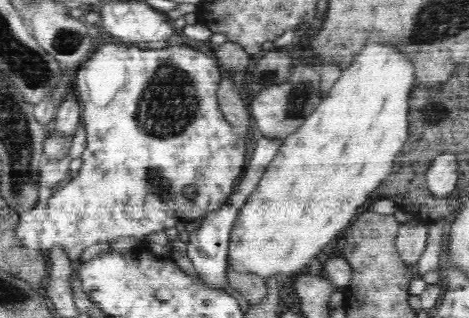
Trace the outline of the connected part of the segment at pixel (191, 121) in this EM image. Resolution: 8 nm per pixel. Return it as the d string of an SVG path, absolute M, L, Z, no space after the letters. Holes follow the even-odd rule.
M102 45L96 53L91 56L78 68L78 75L72 72L73 85L77 90L77 97L84 102L84 152L81 154L83 165L78 171L78 175L64 183L58 191L52 195L48 201L37 203L35 207L29 210L19 212L19 224L16 236L22 240L22 245L28 246L32 250L47 250L52 245L63 245L67 254L72 260L80 258L82 252L91 245L97 243L111 243L116 240L131 237L145 242L148 235L156 235L161 231L174 229L179 222L187 224L194 220L204 220L212 212L217 212L220 208L230 205L230 197L234 195L236 188L243 178L246 171L246 153L248 151L247 136L239 137L232 131L231 123L225 118L221 112L218 101L219 83L225 74L217 58L213 53L203 53L188 45L180 45L180 47L164 47L164 49L140 49L140 47L126 47L126 45ZM192 187L194 195L188 199L186 197L186 189Z

